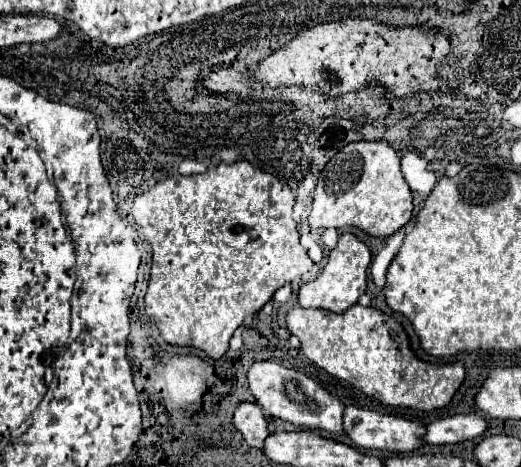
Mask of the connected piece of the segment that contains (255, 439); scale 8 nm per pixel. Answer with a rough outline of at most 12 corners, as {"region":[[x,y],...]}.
{"region":[[240,403],[234,427],[264,451],[268,423],[256,403]]}

